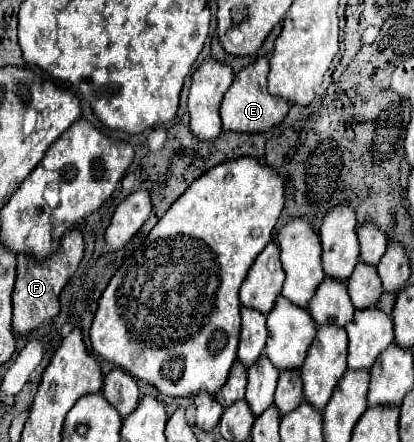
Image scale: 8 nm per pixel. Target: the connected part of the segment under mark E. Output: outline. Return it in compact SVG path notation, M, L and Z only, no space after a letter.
M260 56L252 64L240 70L236 74L232 86L226 90L226 96L220 106L220 118L224 130L234 132L266 132L272 126L280 124L288 112L288 102L284 98L272 96L266 88L266 76L268 76L268 56Z

